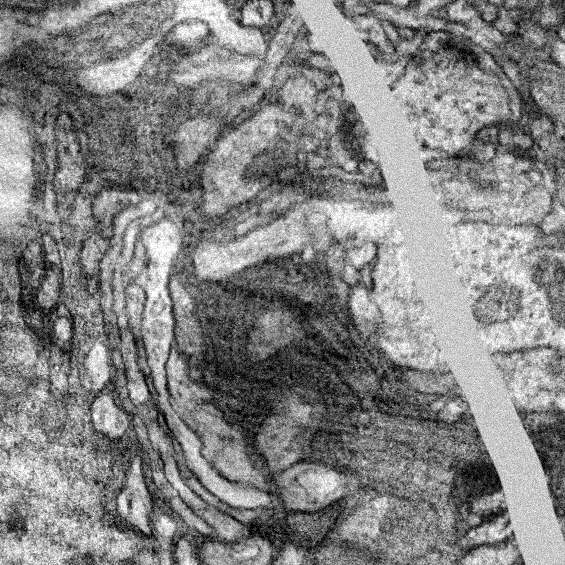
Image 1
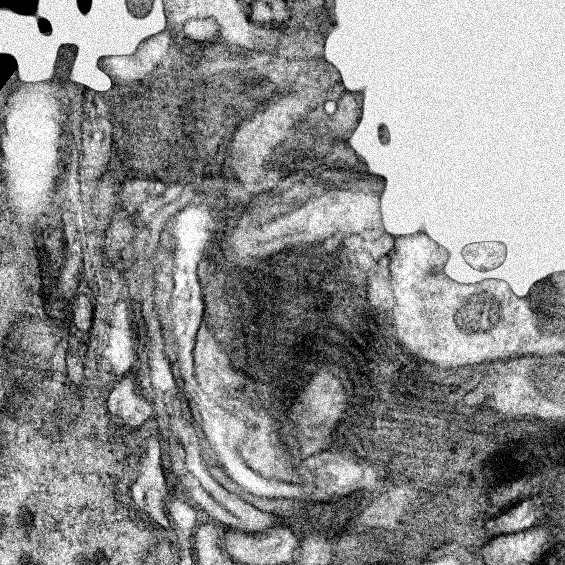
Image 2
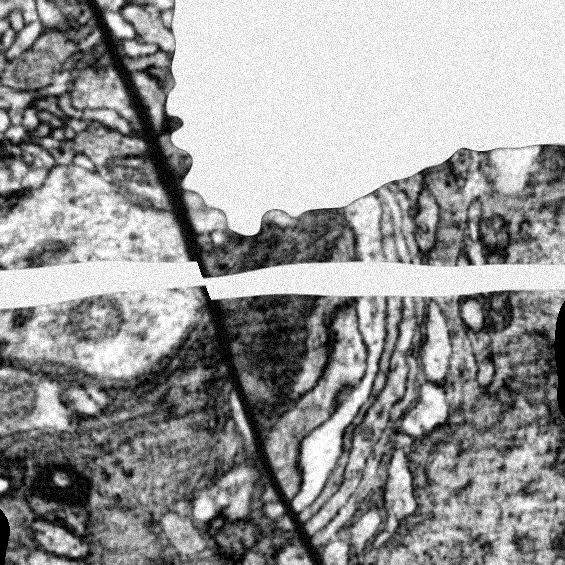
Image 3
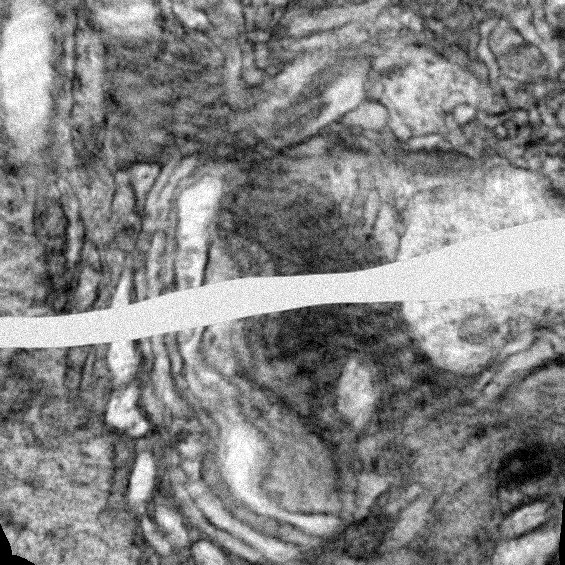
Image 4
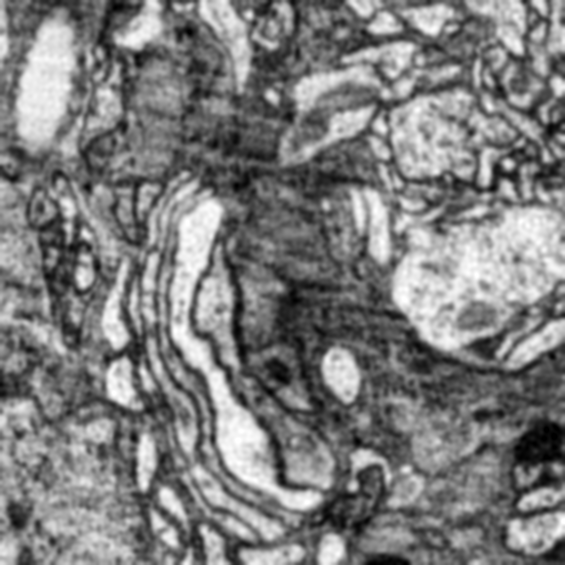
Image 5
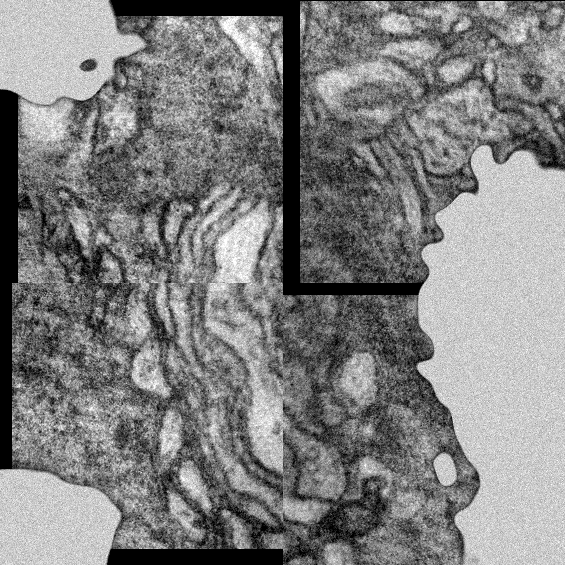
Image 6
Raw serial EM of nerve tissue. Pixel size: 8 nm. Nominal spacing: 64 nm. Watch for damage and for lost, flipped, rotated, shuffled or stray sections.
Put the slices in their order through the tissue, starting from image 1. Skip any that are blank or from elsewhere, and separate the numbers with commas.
1, 2, 3, 4, 5, 6

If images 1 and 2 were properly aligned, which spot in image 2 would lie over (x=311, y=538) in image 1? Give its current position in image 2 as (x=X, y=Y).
(x=329, y=529)

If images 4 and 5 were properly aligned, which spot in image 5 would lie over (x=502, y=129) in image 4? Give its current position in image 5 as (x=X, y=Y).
(x=510, y=160)

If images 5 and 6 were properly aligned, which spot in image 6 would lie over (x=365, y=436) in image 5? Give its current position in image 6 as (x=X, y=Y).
(x=365, y=447)

